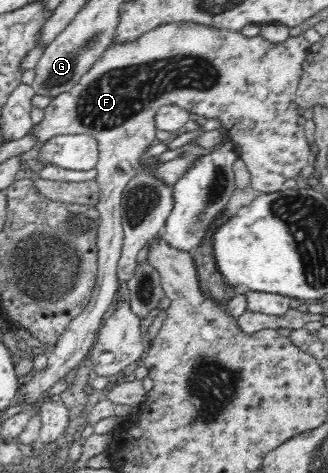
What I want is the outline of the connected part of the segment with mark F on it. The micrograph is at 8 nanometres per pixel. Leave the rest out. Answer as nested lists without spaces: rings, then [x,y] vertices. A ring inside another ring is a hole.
[[[183,21],[181,23],[165,23],[165,25],[159,25],[154,31],[145,33],[141,35],[139,39],[135,42],[129,43],[117,43],[117,45],[111,45],[107,48],[103,55],[94,63],[94,66],[85,72],[85,75],[79,79],[77,83],[69,91],[60,93],[56,95],[52,101],[44,109],[44,118],[40,120],[39,125],[31,127],[29,133],[36,136],[38,141],[38,146],[43,142],[55,137],[55,135],[73,135],[73,134],[89,134],[91,137],[94,137],[98,143],[99,157],[96,163],[95,169],[97,170],[96,180],[100,185],[100,196],[99,201],[96,203],[96,210],[100,213],[100,220],[98,225],[97,233],[97,246],[98,246],[98,268],[96,271],[96,285],[93,289],[91,300],[88,301],[87,307],[85,307],[82,313],[75,317],[71,322],[68,323],[67,329],[59,336],[57,343],[52,345],[50,349],[46,350],[46,356],[48,357],[47,366],[42,371],[37,373],[32,373],[28,378],[28,384],[22,390],[23,395],[25,395],[26,403],[33,403],[39,401],[47,401],[46,399],[50,396],[47,395],[47,391],[53,389],[55,384],[60,381],[60,379],[66,377],[72,369],[77,368],[81,363],[87,362],[89,358],[89,351],[93,347],[93,344],[96,342],[96,335],[99,331],[101,325],[102,316],[110,309],[112,302],[116,299],[116,291],[120,283],[118,282],[118,264],[122,254],[122,246],[124,239],[124,230],[122,228],[122,195],[125,186],[128,184],[128,181],[138,172],[138,168],[142,165],[141,155],[147,151],[151,146],[153,139],[155,138],[155,133],[157,131],[155,125],[155,114],[158,112],[158,109],[163,106],[179,106],[183,109],[186,109],[189,113],[196,113],[206,117],[207,119],[219,118],[223,125],[221,125],[224,134],[229,137],[234,145],[235,151],[238,153],[238,157],[243,159],[246,167],[250,171],[250,183],[255,191],[261,191],[262,194],[269,194],[271,192],[276,192],[281,189],[285,189],[283,183],[287,179],[297,178],[303,167],[309,165],[309,155],[311,155],[311,150],[307,139],[305,138],[305,130],[302,126],[297,123],[297,109],[299,108],[296,105],[296,91],[302,76],[301,65],[305,59],[310,59],[309,47],[311,44],[303,37],[303,35],[298,37],[289,37],[286,41],[282,43],[272,43],[269,40],[263,39],[261,35],[256,37],[245,37],[240,31],[232,30],[219,30],[215,27],[209,27],[205,25],[199,25],[198,23],[193,23],[191,21]]]

